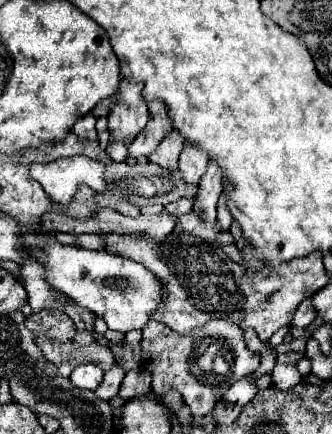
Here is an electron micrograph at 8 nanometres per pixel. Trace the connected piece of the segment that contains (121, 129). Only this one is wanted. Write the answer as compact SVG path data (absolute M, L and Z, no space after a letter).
M126 79L120 81L118 103L112 107L108 121L110 121L110 131L114 135L114 141L112 141L112 145L108 145L106 151L114 161L126 161L128 149L126 149L124 141L136 139L136 135L148 123L146 101L144 101L140 89L136 89Z

